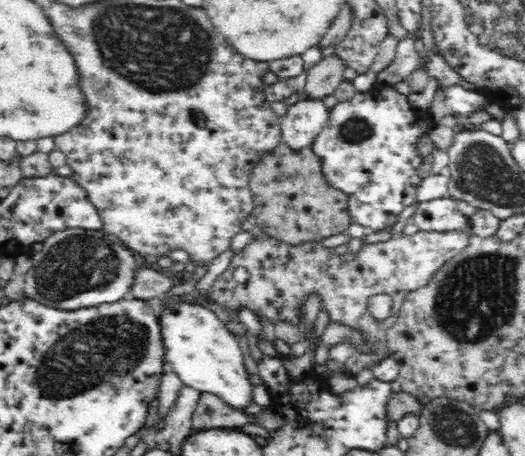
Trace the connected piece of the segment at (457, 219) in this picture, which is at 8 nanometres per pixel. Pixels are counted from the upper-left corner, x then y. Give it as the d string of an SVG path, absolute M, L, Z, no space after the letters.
M437 198L420 202L412 215L411 223L423 232L469 231L470 219L456 207L455 199Z

